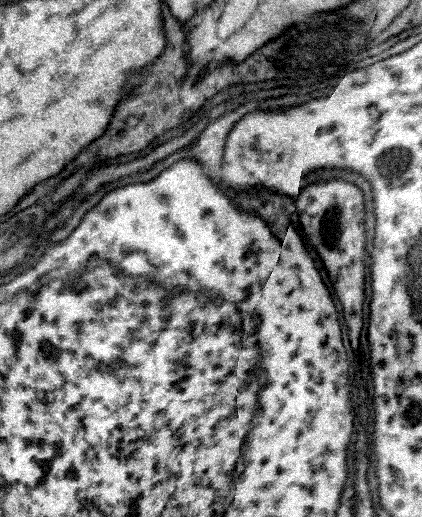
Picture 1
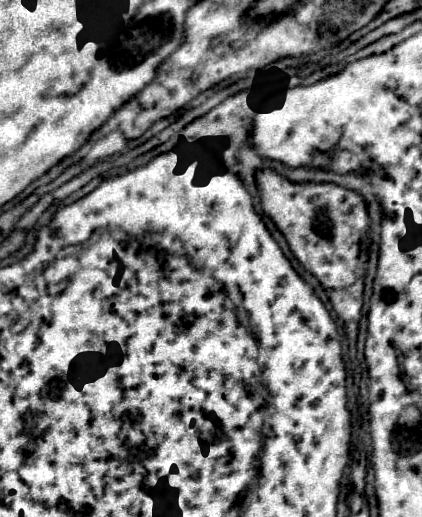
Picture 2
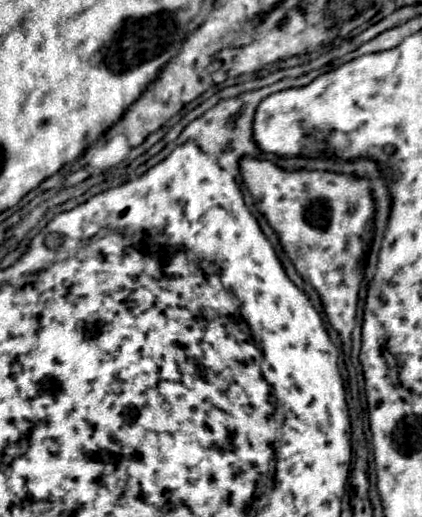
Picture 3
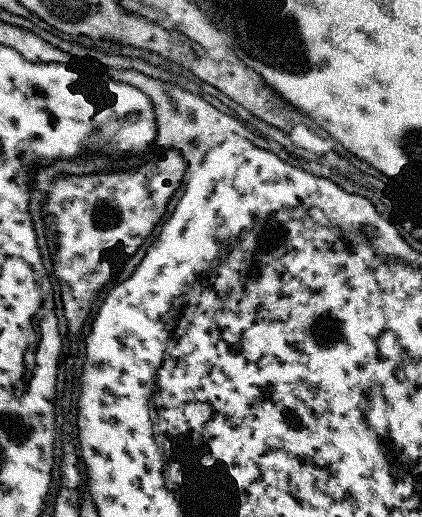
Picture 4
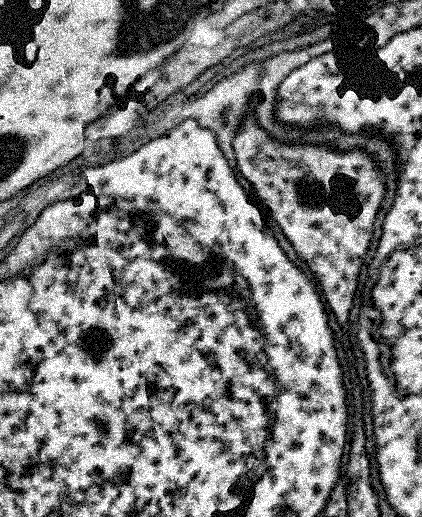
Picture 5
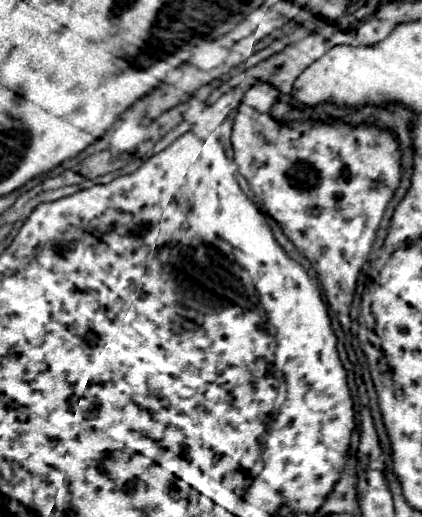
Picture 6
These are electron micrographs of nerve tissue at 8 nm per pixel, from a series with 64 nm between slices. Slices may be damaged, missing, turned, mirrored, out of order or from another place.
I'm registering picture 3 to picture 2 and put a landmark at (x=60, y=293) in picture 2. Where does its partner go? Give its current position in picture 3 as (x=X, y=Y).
(x=60, y=295)

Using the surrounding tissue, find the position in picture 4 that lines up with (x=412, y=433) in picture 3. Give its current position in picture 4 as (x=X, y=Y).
(x=14, y=425)

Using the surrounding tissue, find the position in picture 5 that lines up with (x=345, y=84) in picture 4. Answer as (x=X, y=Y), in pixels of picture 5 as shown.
(x=72, y=74)

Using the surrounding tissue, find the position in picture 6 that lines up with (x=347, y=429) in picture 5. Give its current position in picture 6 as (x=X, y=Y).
(x=354, y=427)

